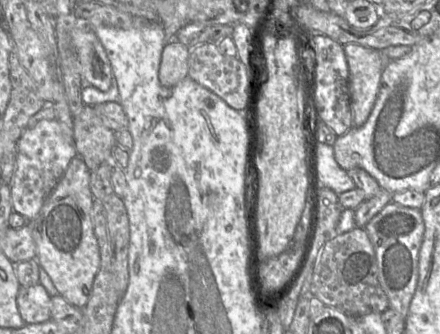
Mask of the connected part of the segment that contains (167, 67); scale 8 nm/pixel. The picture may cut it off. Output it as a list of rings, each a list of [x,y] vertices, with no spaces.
[[[173,40],[166,43],[161,55],[158,71],[159,82],[164,87],[173,87],[188,76],[190,49]]]

